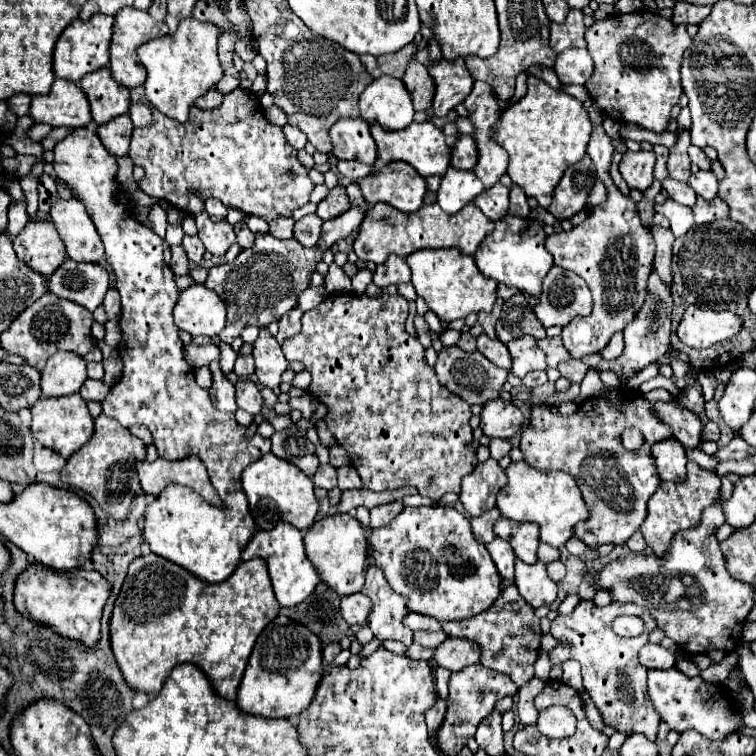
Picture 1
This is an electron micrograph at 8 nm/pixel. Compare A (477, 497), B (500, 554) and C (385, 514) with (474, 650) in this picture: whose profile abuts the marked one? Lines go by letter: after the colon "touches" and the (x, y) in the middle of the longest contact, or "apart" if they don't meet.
A: apart
B: apart
C: apart

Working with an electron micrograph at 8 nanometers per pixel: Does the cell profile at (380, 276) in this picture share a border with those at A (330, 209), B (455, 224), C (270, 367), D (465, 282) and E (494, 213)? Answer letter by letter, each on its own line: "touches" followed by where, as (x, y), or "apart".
A: apart
B: touches (389, 255)
C: apart
D: touches (409, 268)
E: apart

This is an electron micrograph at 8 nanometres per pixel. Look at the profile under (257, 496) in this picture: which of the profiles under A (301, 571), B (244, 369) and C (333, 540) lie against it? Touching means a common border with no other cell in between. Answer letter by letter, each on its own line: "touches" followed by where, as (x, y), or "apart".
A: touches (287, 522)
B: apart
C: touches (311, 525)

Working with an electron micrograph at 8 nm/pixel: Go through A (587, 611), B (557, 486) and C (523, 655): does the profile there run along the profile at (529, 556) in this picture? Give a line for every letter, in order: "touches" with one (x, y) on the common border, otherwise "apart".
A: apart
B: touches (525, 521)
C: apart

